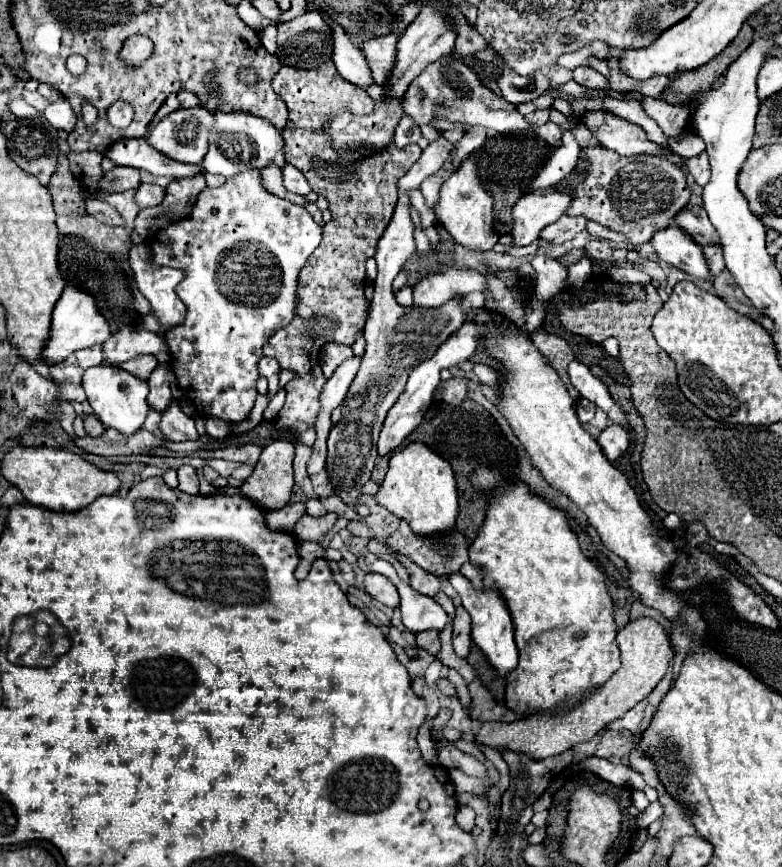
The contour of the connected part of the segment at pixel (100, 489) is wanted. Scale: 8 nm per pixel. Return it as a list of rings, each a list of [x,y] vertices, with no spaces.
[[[16,446],[2,458],[2,476],[16,486],[22,496],[36,506],[44,506],[54,512],[74,512],[98,496],[116,494],[120,488],[120,480],[114,472],[104,472],[94,464],[86,462],[82,456],[70,450],[56,448],[26,448]]]

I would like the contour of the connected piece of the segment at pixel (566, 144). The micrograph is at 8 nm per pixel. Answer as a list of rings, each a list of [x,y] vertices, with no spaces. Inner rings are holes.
[[[568,128],[562,136],[562,148],[558,148],[550,160],[544,164],[544,168],[538,170],[536,178],[532,178],[532,182],[528,184],[528,190],[540,190],[540,188],[550,188],[552,184],[556,184],[558,180],[566,178],[566,174],[570,174],[578,162],[578,154],[580,154],[580,146],[574,138],[572,128]]]

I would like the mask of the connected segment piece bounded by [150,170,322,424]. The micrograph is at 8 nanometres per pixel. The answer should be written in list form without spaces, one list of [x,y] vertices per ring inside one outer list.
[[[246,170],[228,178],[218,188],[202,190],[190,218],[182,218],[182,222],[164,226],[154,234],[150,240],[152,264],[184,272],[176,294],[186,304],[186,320],[164,338],[172,352],[176,380],[200,414],[212,414],[230,424],[248,418],[258,396],[256,382],[260,376],[256,364],[262,358],[262,346],[270,334],[294,318],[298,272],[320,240],[322,228],[312,220],[306,208],[268,194],[260,184],[258,170]]]

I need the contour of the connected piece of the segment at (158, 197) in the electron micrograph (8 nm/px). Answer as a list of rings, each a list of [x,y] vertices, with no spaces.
[[[140,184],[138,192],[136,192],[136,204],[140,208],[150,208],[150,206],[158,206],[164,198],[164,188],[156,186],[156,184]]]

